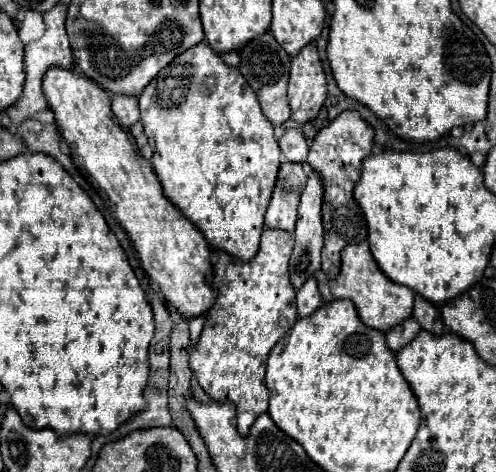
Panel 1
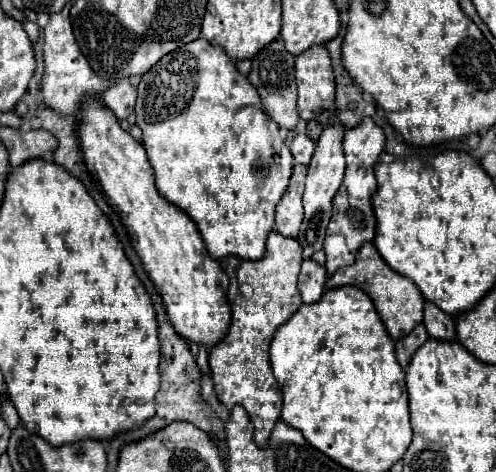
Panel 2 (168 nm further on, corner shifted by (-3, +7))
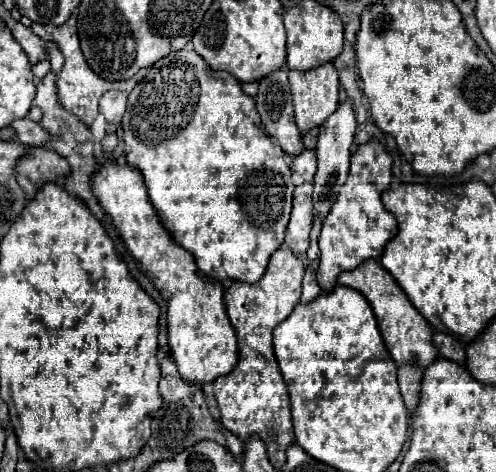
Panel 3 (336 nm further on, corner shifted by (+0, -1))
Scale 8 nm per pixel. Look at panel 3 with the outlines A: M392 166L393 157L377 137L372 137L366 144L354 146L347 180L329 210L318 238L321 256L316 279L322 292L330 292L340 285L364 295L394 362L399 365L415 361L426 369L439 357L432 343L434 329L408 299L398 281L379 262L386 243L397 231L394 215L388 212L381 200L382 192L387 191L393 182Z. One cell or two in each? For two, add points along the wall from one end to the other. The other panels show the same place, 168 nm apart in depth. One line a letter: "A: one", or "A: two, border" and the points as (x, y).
A: two, border (378, 260), (369, 258), (359, 263), (353, 269), (344, 270), (337, 277), (337, 284)

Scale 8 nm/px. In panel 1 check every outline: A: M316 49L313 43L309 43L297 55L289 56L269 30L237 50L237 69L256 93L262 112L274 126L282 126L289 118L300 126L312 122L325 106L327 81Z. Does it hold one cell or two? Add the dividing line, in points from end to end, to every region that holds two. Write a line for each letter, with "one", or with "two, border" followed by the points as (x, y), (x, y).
A: two, border (291, 56), (286, 88), (291, 117)

